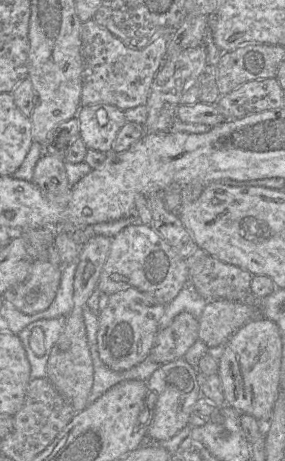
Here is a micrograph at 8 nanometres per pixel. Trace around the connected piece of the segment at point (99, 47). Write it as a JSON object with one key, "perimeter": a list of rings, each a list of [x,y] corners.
{"perimeter":[[[92,18],[81,24],[81,106],[104,103],[126,111],[146,105],[156,73],[166,58],[167,45],[179,27],[163,27],[146,47],[132,49]]]}

